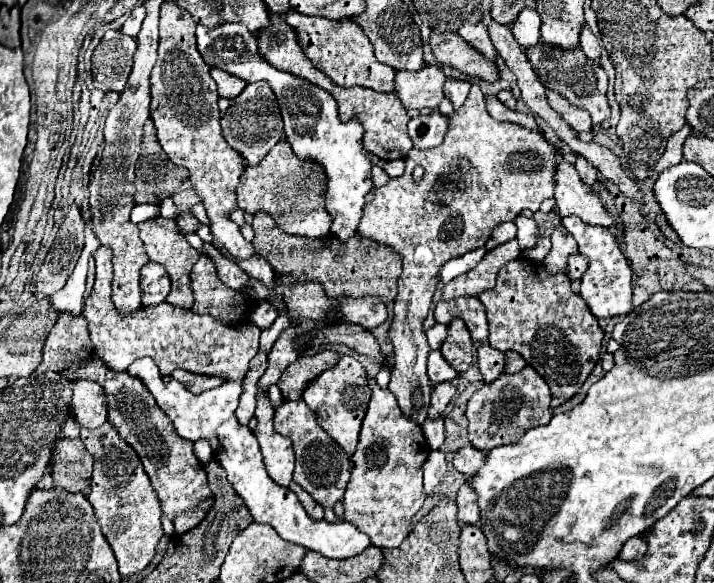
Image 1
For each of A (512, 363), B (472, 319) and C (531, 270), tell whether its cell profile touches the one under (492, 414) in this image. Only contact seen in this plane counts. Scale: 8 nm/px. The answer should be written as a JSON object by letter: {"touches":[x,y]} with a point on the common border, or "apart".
{"A":{"touches":[515,372]},"B":"apart","C":{"touches":[545,381]}}

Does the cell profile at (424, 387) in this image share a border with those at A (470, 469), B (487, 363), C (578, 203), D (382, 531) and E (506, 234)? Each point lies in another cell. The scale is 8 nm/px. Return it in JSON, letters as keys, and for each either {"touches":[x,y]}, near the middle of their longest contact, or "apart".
{"A":"apart","B":"apart","C":{"touches":[553,173]},"D":{"touches":[401,410]},"E":{"touches":[496,227]}}

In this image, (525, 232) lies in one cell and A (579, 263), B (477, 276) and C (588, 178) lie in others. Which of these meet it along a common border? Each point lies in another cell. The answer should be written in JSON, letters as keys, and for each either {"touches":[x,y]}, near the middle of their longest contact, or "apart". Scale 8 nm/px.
{"A":"apart","B":{"touches":[518,244]},"C":"apart"}

